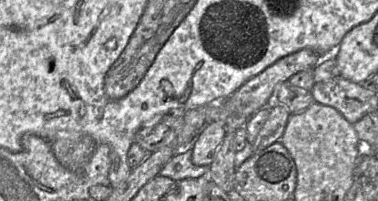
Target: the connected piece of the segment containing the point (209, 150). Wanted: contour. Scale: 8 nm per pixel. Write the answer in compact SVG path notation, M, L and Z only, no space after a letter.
M224 123L205 125L192 147L192 162L197 166L209 166L225 136Z

